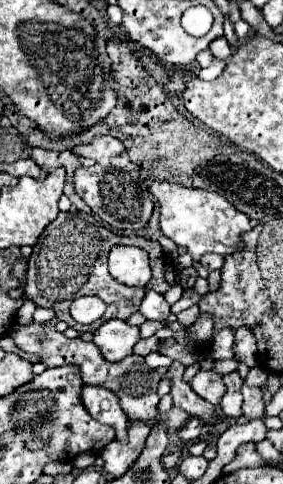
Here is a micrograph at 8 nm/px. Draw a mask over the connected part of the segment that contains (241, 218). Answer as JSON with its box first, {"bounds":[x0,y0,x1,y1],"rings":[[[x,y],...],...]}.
{"bounds":[149,182,251,260],"rings":[[[153,182],[149,186],[149,192],[159,202],[159,212],[161,212],[159,226],[163,234],[171,238],[177,246],[189,248],[193,260],[199,260],[209,252],[227,256],[243,248],[241,234],[251,230],[249,218],[247,214],[231,206],[231,202],[227,202],[227,198],[223,198],[221,194],[211,190],[187,188],[183,184],[173,184],[173,182]]]}

